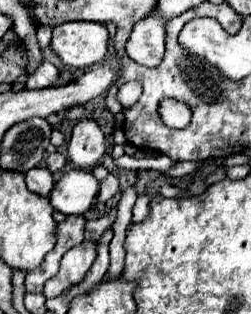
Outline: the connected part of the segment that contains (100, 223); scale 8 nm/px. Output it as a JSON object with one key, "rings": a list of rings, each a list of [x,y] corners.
{"rings":[[[115,209],[105,215],[105,217],[99,217],[99,219],[91,219],[85,223],[85,239],[89,241],[99,241],[99,237],[103,235],[105,229],[113,227],[113,221],[115,221]]]}

